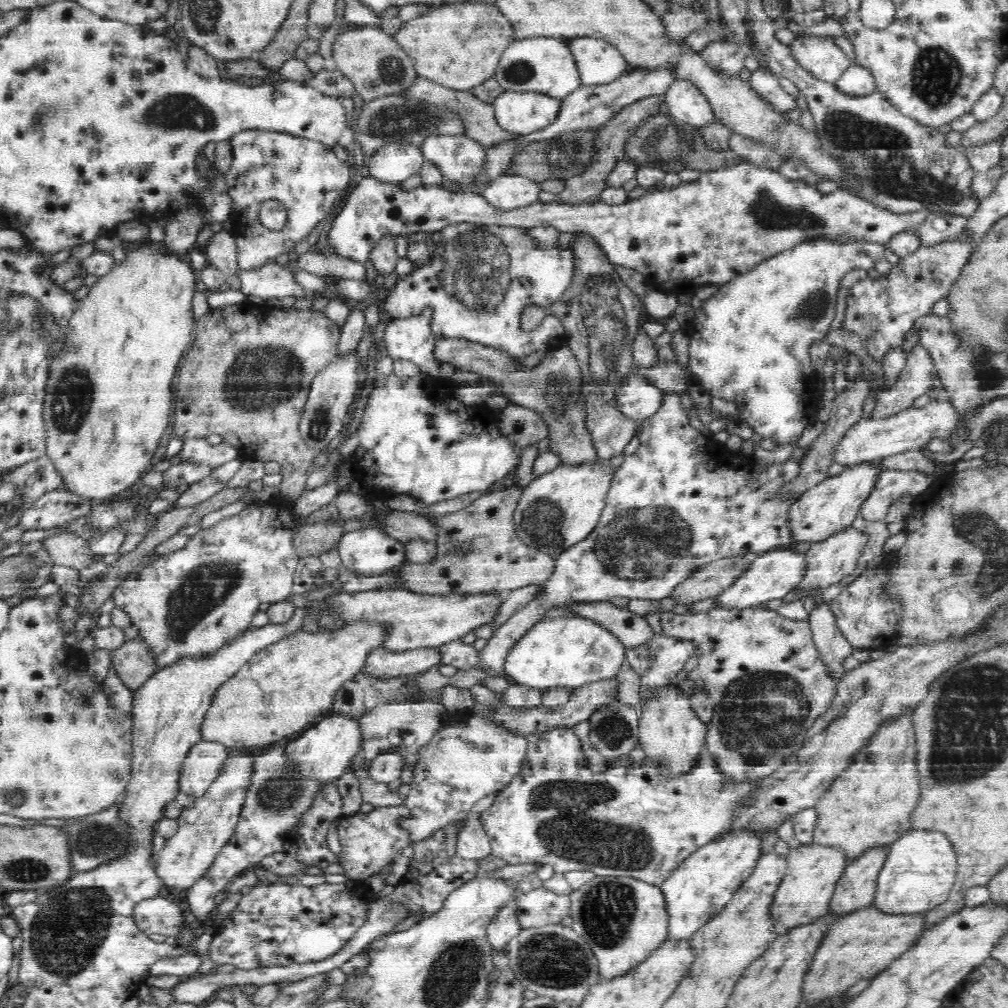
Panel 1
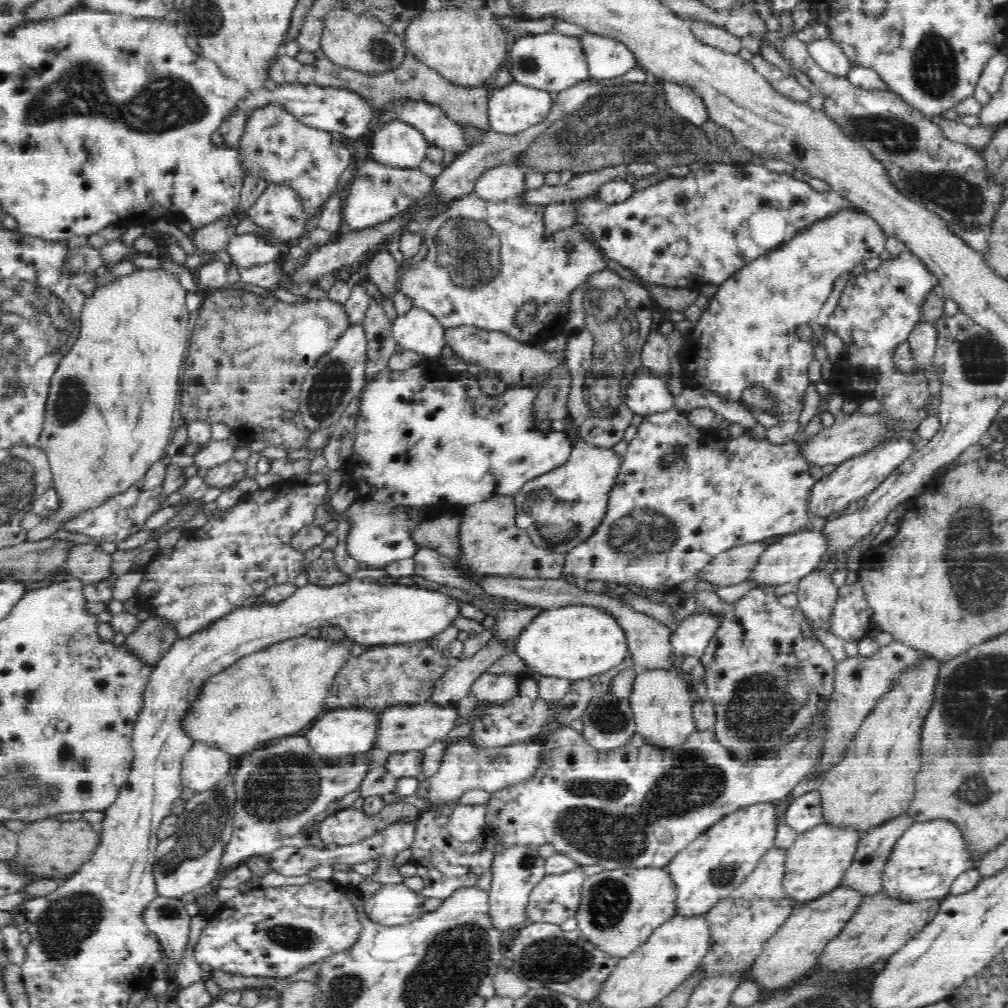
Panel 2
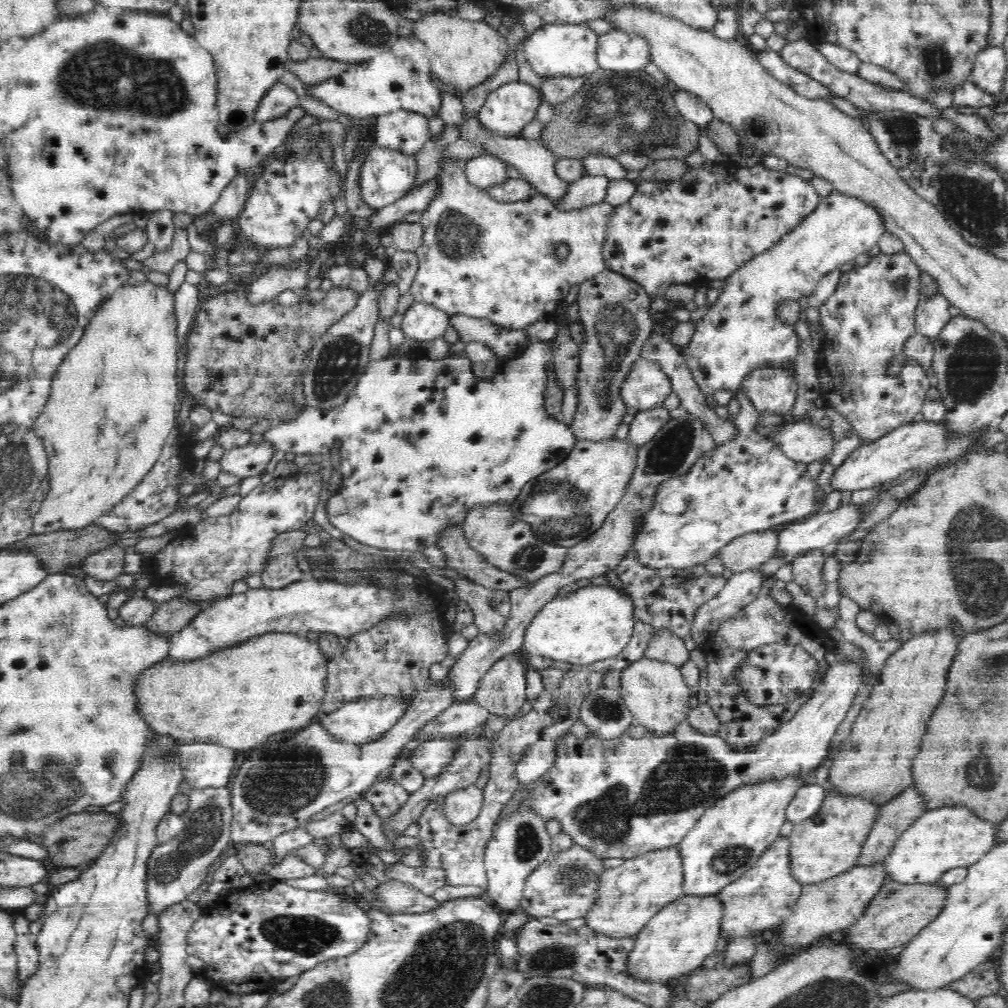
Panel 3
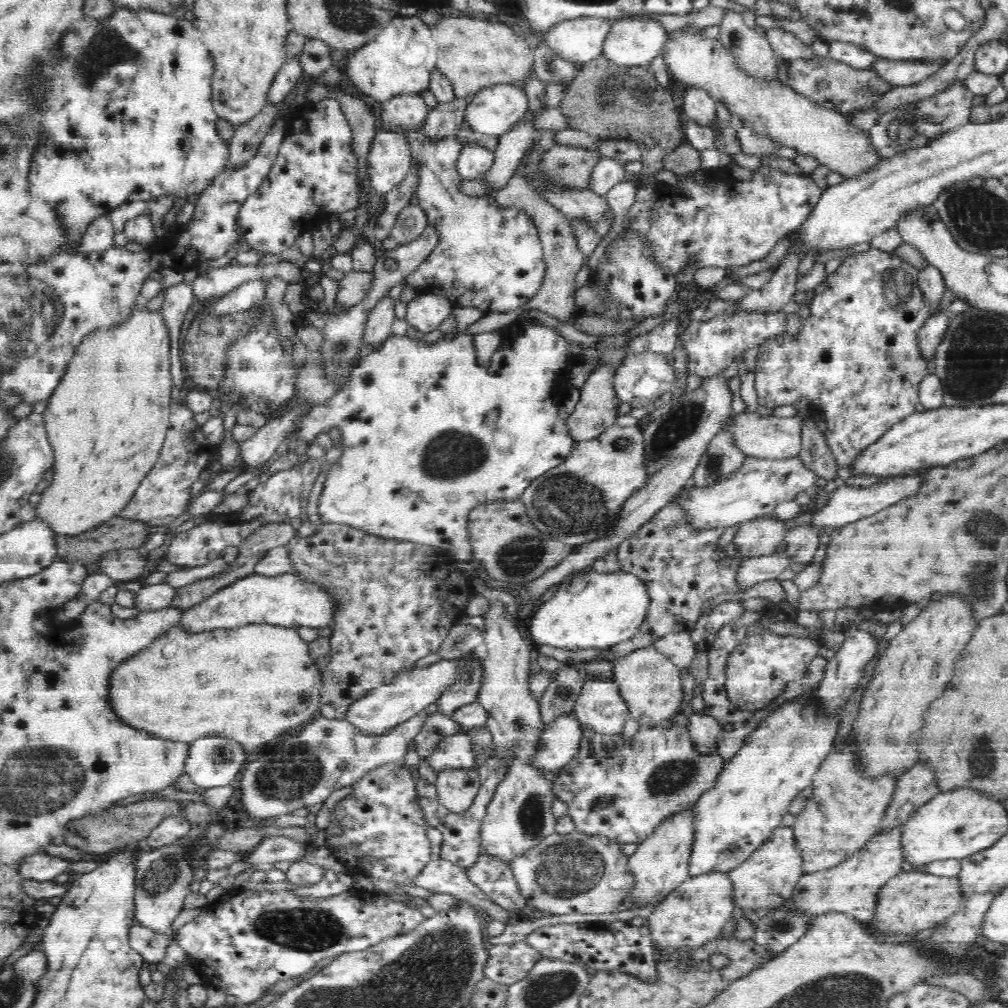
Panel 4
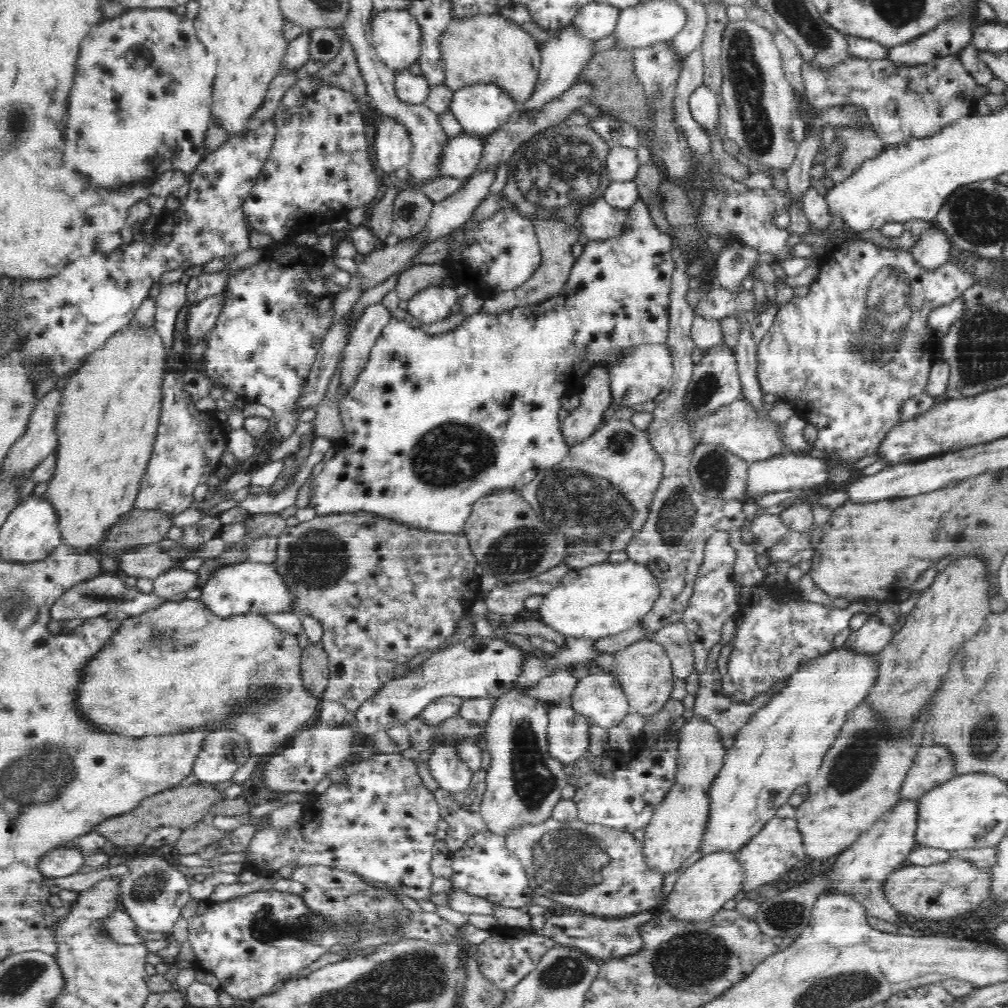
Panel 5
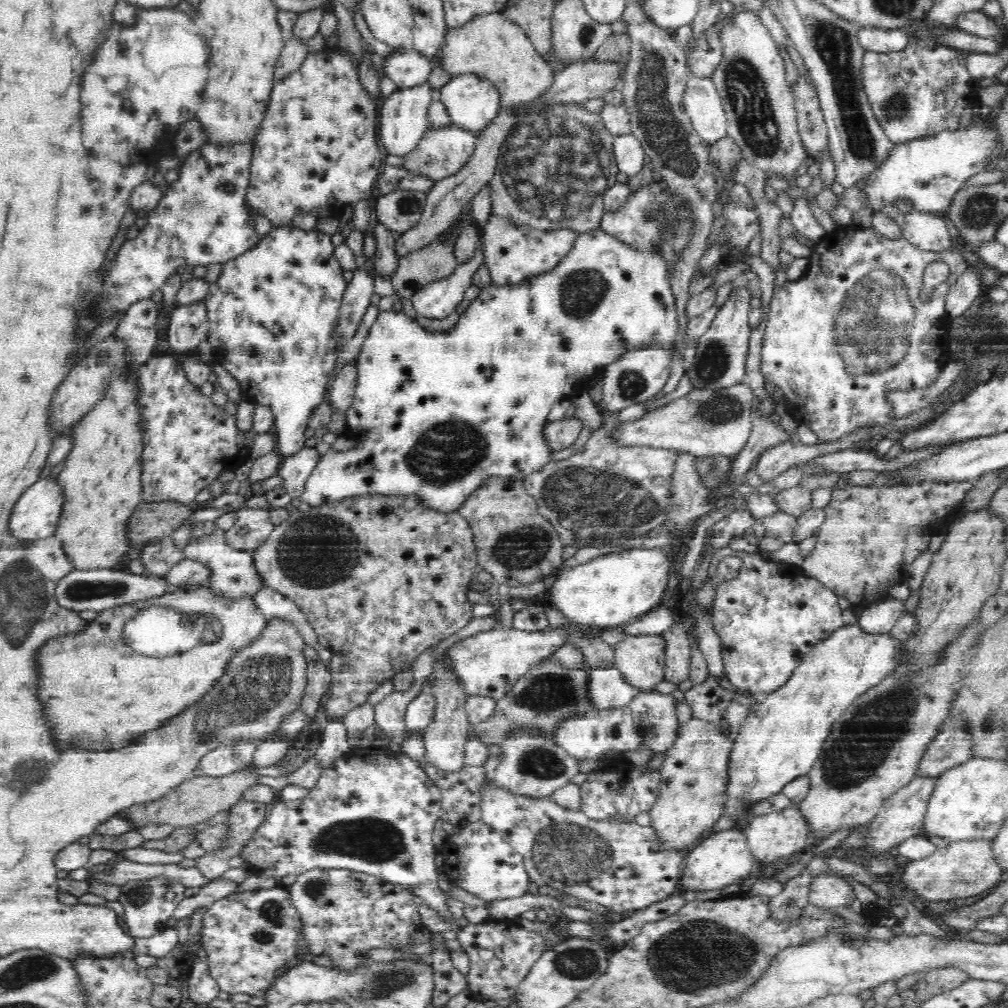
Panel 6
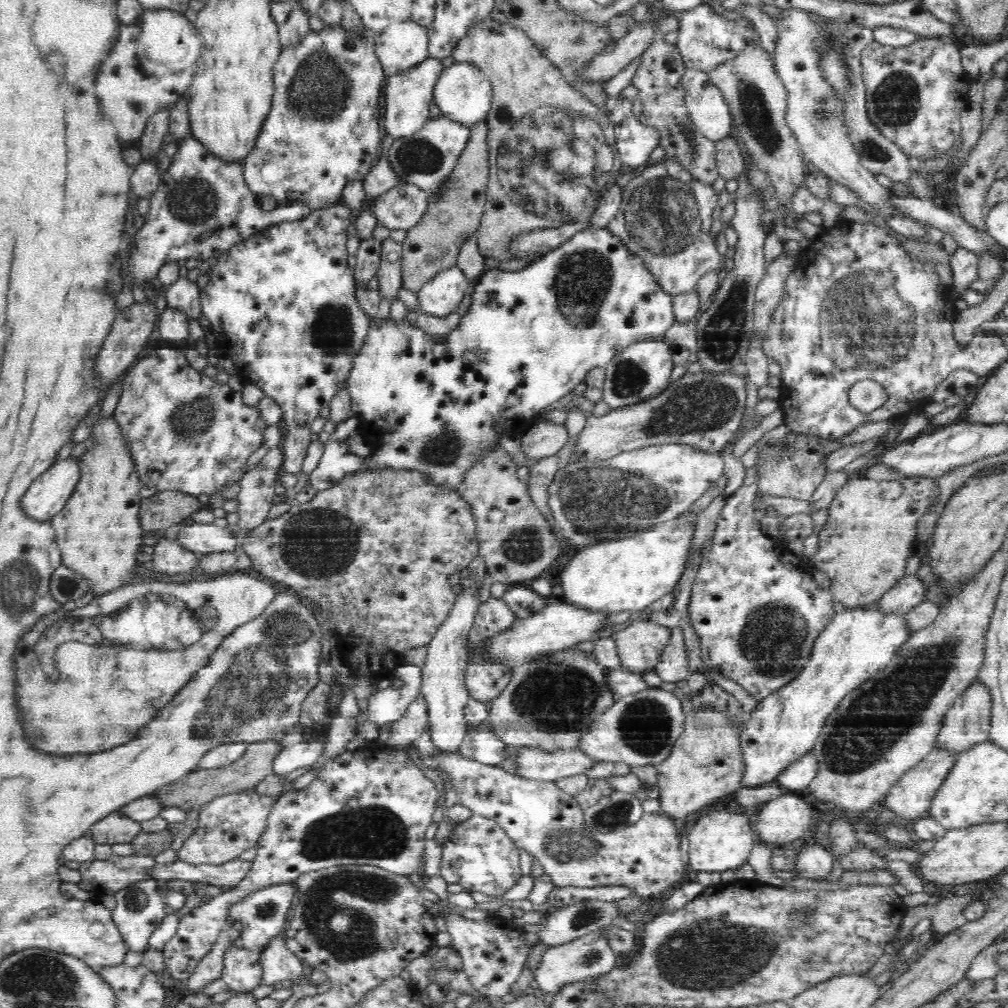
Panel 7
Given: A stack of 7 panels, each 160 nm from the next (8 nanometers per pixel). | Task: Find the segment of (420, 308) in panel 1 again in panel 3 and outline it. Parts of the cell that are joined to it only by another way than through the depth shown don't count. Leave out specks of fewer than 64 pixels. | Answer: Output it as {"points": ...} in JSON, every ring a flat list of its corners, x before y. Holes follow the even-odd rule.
{"points":[[456,159,451,160,441,169,440,173,443,183,441,184,440,194,422,213,419,223,422,225,423,243,416,252,420,267,408,292,414,298,415,303,430,304,438,311,444,312,450,319,458,316,488,319,492,324,500,328,506,328,514,332,524,332,528,326,534,324,534,322,538,322,538,320,548,322,548,320,553,319,560,309,567,311,568,304,574,298,576,291,581,288,582,284,607,270,605,256,603,255,606,223,603,221,606,220,606,214,610,212,610,208,612,207,608,203,602,201,600,204,572,212,560,212,556,210,556,207,552,205,551,198,546,195,538,195,527,201,507,203,506,201,499,201,488,191,483,191,472,186,466,178,465,172,462,170,464,170,462,163],[562,242,569,246,569,253,564,260,560,260,556,255,556,246,562,244]]}

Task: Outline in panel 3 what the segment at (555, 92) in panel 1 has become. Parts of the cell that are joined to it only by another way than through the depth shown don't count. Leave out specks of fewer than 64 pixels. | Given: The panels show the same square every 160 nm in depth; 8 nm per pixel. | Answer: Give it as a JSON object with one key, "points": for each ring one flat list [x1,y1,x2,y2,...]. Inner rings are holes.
{"points":[[544,24,532,34,527,35,524,46,524,61,528,63,531,72,542,79,578,78,592,76,599,71,596,62,598,35,586,24]]}

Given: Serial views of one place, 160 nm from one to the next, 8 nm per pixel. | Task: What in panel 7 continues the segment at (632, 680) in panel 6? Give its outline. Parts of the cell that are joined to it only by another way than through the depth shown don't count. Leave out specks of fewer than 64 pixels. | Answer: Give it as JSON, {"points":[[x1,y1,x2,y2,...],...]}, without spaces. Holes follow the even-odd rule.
{"points":[[644,617,635,622,628,622,625,629,614,632,612,637,621,666,635,675,644,676,660,664,662,651,670,640,670,629,658,626]]}

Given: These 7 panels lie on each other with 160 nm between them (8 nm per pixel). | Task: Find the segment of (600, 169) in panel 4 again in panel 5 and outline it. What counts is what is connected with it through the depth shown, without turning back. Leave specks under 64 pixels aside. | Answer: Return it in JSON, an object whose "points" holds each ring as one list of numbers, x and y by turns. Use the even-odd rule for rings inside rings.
{"points":[[614,147,606,156,603,170,607,182,617,183,633,181,639,166,636,151,628,147]]}

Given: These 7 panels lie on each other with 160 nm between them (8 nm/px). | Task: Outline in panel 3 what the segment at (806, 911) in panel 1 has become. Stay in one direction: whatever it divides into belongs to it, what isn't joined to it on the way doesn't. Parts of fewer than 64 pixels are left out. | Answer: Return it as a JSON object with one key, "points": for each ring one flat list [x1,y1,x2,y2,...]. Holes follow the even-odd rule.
{"points":[[827,794,820,812,795,826,788,837,791,879,802,888,817,887,826,880,848,872,856,865,863,840,868,836,876,818,875,808,868,807,858,799,846,800]]}

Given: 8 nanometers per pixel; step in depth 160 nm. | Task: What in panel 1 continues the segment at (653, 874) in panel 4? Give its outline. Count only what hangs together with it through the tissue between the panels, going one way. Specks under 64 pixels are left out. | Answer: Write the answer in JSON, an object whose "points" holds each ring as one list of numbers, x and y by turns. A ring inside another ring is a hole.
{"points":[[595,877,581,888,573,890,569,899,568,914,573,920,571,929,584,940,598,961,598,983,613,982,614,979,632,974,667,942,668,919,660,888,632,879]]}

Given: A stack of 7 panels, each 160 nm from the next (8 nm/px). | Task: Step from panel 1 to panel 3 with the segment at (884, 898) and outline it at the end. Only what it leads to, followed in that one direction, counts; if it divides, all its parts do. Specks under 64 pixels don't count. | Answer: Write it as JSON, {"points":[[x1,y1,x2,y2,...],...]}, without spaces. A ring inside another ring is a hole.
{"points":[[940,808,916,820,898,838,892,852,882,864,887,881,899,887,942,887,946,872,955,868,970,868,992,849,996,830,987,827,966,808]]}

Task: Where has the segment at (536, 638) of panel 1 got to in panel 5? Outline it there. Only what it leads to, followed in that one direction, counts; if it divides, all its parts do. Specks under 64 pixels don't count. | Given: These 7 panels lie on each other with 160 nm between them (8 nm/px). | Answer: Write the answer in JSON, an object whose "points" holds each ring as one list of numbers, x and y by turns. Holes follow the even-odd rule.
{"points":[[626,561,620,564,604,563,582,570,569,570,536,610,534,617,544,627,566,638,600,640,633,630,654,606,659,586,648,568]]}

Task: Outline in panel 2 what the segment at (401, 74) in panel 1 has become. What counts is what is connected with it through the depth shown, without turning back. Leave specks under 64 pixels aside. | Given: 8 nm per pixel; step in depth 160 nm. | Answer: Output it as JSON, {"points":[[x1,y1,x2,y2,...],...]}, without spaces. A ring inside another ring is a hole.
{"points":[[338,8,326,17,321,51,339,67,358,72,368,79,377,79,378,76,389,75,390,72,398,72,402,68,407,55,402,42,402,38,389,25,380,23,378,18,368,13,357,15,350,10]]}

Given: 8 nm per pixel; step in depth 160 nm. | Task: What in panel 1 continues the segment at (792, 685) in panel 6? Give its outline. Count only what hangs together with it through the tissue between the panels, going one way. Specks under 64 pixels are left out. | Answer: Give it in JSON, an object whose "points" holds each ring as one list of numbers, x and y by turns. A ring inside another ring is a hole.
{"points":[[738,834,738,836,732,836,732,838,722,839,718,843,712,841,705,847,699,848,670,875,670,878,660,887,668,919,667,941,670,941,670,943,689,941,706,923,720,914,720,911,724,910,727,904,730,904,731,898,748,879,748,876,754,870,756,860,760,858,760,843,760,839,752,839,750,835,746,834]]}

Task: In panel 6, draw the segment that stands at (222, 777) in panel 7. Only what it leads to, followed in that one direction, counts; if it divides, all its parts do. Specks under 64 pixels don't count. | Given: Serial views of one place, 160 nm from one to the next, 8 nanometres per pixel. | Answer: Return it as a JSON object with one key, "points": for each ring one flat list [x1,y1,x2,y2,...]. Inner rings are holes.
{"points":[[252,766,250,769,238,772,237,775,221,779,211,779,197,773,195,777,172,788,158,800,120,812,118,820,123,820,123,823,127,824,128,832,142,832,154,826,170,826,176,829,204,823,219,812,231,810,239,802,240,796,257,783,256,776,247,774,249,770,252,770]]}

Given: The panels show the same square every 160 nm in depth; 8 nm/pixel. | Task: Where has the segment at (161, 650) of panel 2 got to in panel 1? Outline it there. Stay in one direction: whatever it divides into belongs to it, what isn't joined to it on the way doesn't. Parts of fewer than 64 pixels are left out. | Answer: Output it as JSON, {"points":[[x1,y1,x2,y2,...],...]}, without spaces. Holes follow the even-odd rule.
{"points":[[138,638,109,652,110,664,120,682,131,690,139,689,154,672,154,663]]}

